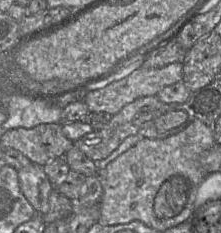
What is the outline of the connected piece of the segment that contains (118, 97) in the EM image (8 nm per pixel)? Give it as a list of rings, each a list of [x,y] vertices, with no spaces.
[[[173,62],[161,68],[140,67],[104,87],[91,88],[83,102],[90,112],[114,115],[136,99],[156,95],[165,86],[180,82],[182,78],[182,62]]]

